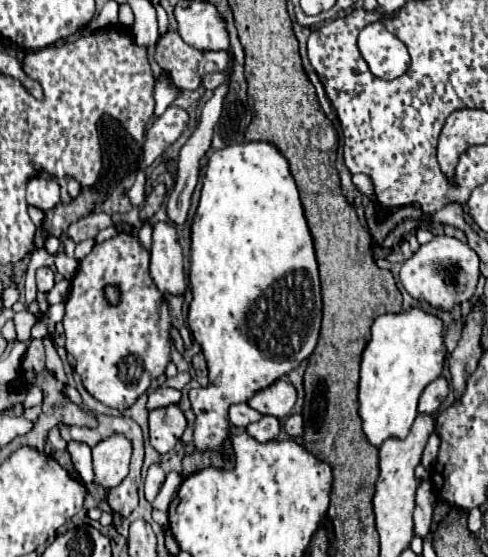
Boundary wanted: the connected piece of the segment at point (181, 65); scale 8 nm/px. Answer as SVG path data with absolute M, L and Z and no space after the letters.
M168 30L158 40L156 62L170 76L176 88L198 90L202 86L202 76L228 68L230 56L224 50L214 52L192 48L180 38L178 32Z

